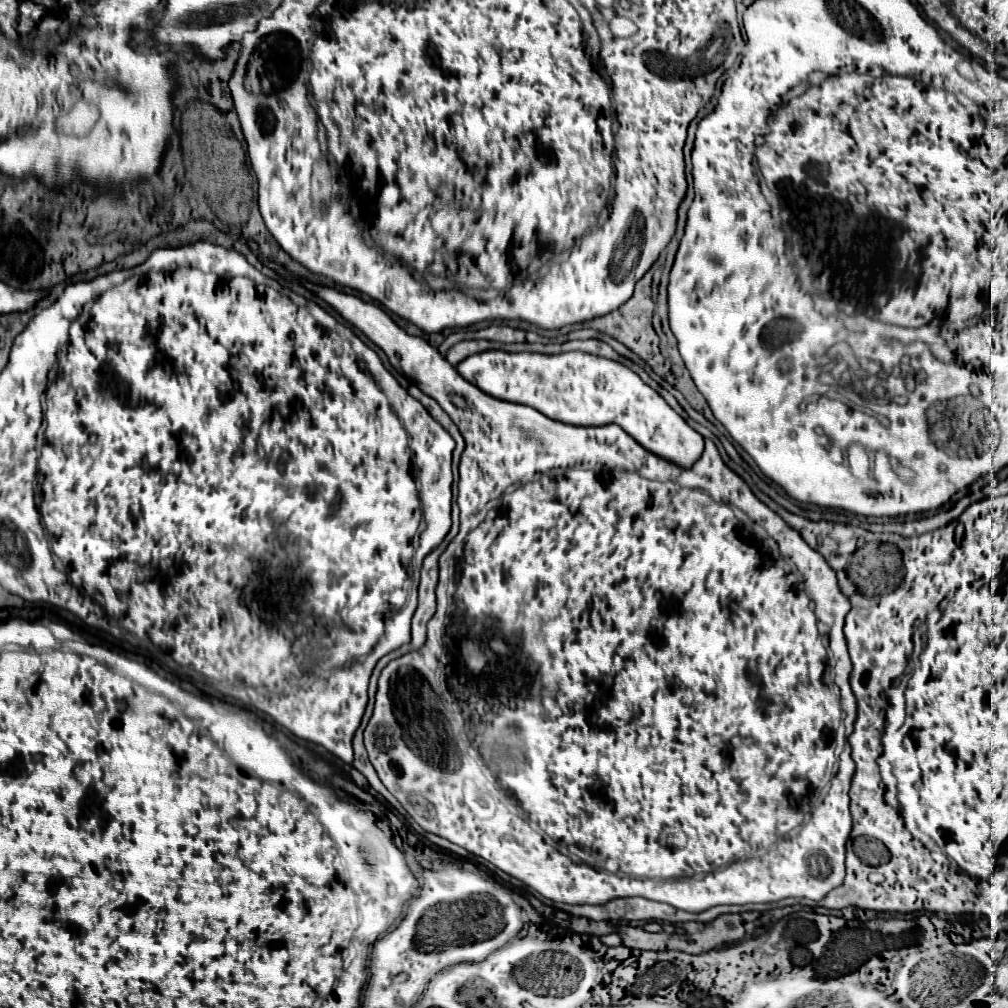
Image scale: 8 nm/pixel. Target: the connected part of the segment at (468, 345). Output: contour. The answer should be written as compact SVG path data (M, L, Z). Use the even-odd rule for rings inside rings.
M465 340L465 342L459 342L459 344L455 344L455 346L449 348L447 360L449 360L451 366L457 366L461 360L465 360L465 358L471 356L471 354L487 352L489 346L491 346L489 340L483 340L483 342L481 342L481 340ZM481 344L485 344L485 350L481 350Z

